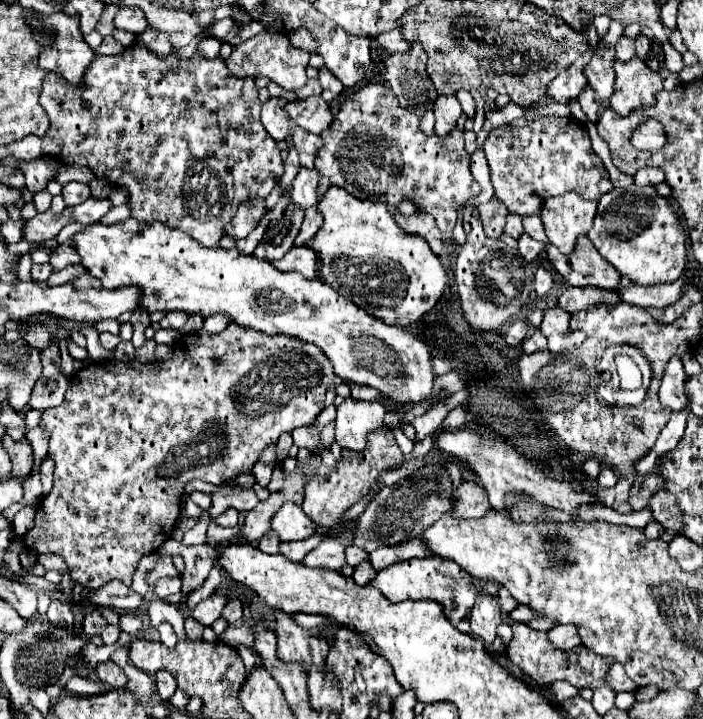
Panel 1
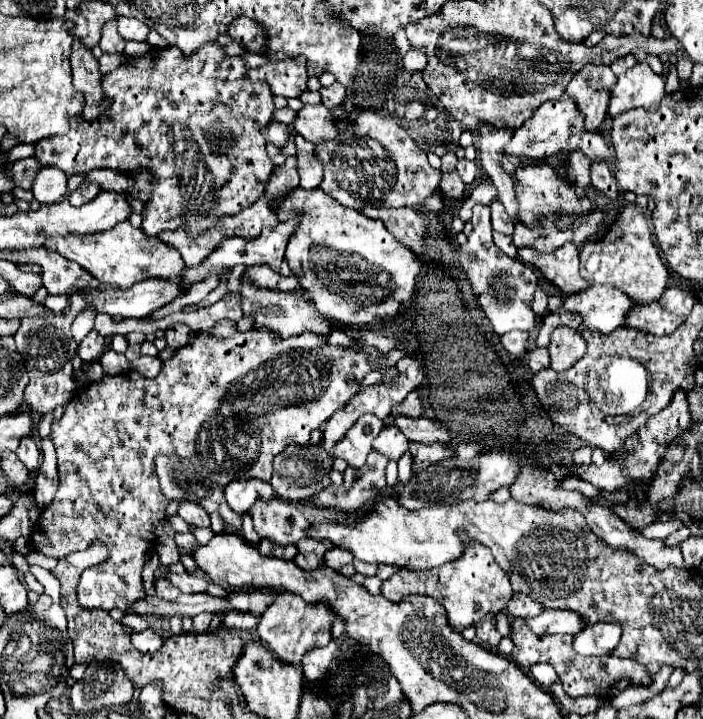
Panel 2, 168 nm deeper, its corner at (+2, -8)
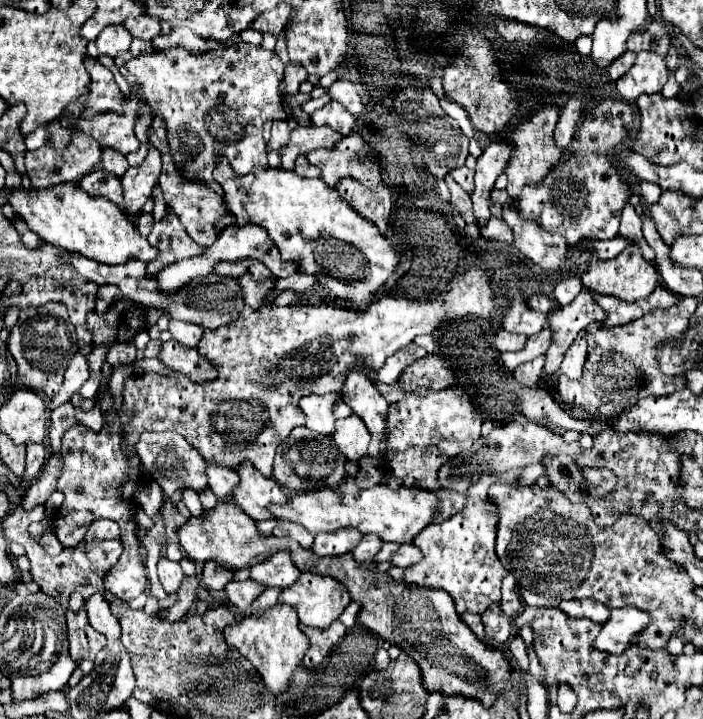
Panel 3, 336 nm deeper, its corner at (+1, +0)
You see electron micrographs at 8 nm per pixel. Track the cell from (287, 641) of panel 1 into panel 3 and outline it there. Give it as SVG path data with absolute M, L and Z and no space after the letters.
M303 572L297 582L285 588L279 596L279 604L289 604L297 610L303 626L325 630L345 606L351 602L349 592L337 580L321 574Z

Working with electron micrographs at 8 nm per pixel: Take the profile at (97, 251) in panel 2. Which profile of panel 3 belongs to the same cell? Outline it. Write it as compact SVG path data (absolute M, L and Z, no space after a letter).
M57 184L47 190L11 190L9 202L15 212L27 222L27 226L39 234L47 244L65 248L69 252L79 252L101 264L125 264L129 258L143 262L153 262L157 258L157 248L137 234L133 220L125 216L117 204L107 198L93 198L85 194L77 184Z

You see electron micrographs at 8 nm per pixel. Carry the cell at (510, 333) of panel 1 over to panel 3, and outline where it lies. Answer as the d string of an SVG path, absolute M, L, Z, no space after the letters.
M499 330L493 342L493 348L501 352L517 352L521 350L521 346L525 346L525 342L527 338L521 334L509 334L507 330Z

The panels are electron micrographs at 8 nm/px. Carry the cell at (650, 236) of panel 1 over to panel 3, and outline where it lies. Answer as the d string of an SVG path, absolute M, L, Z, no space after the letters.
M631 242L621 254L617 254L617 258L611 258L611 260L597 258L593 252L581 252L577 272L585 288L599 294L617 296L625 302L637 302L641 298L647 298L649 294L653 294L653 290L659 284L659 274L655 266L641 256L641 248L635 242Z

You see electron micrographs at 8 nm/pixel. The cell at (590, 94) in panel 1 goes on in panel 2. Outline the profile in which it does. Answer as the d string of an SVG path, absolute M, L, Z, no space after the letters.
M592 164L590 168L590 174L592 174L592 186L602 192L604 196L608 196L612 202L618 200L620 196L620 188L616 184L616 178L612 174L612 170L608 168L608 164Z

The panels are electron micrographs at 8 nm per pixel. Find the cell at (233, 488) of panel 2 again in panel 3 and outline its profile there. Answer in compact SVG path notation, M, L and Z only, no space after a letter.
M207 466L207 478L209 478L209 488L213 494L221 500L231 500L233 498L233 486L239 482L239 474L227 468L219 466Z

